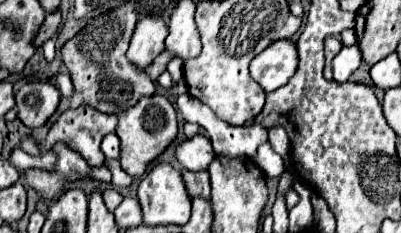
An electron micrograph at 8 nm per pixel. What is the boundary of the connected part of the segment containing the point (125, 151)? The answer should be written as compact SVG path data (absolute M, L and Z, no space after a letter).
M152 94L150 98L140 98L140 102L132 106L132 110L124 110L124 114L118 114L118 118L120 122L116 134L122 142L120 164L130 176L144 176L148 164L154 162L176 140L178 134L176 110L166 96Z

